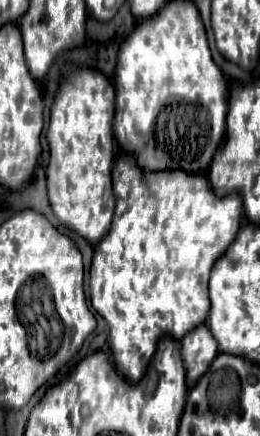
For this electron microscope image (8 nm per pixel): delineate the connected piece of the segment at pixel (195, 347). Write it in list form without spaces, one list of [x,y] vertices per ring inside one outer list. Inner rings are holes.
[[[205,324],[185,334],[181,340],[181,356],[187,370],[187,380],[191,384],[197,384],[197,380],[209,370],[211,362],[217,356],[217,342]]]

